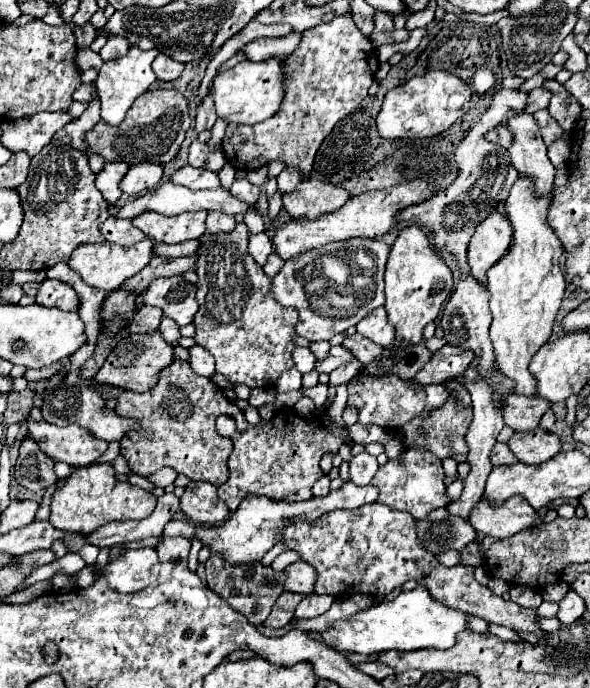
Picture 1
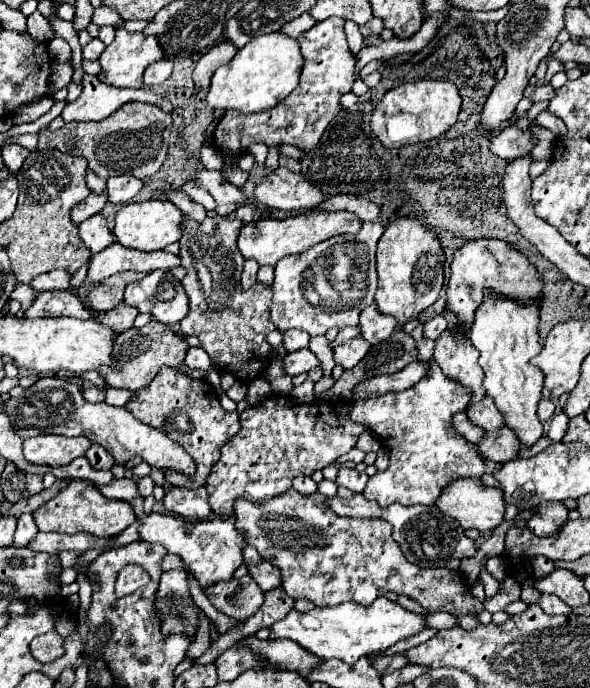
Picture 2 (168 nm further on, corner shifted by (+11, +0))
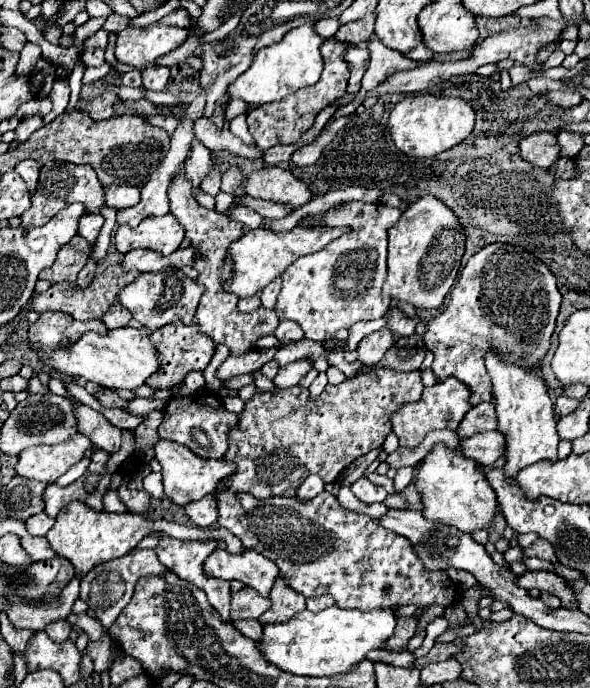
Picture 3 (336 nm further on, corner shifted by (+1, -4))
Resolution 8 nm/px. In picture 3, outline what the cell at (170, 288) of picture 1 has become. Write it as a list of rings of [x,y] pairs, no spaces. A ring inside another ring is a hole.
[[[164,268],[160,272],[140,274],[138,280],[134,280],[126,288],[122,288],[122,292],[118,294],[118,300],[124,308],[128,308],[132,312],[132,318],[136,318],[148,332],[154,332],[176,320],[190,324],[194,320],[202,292],[204,292],[202,284],[188,278],[182,270]]]

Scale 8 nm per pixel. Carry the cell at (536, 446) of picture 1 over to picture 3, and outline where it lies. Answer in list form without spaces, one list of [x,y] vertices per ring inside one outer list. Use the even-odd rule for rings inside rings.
[[[498,430],[478,432],[478,436],[462,440],[462,454],[488,468],[504,454],[504,436]]]

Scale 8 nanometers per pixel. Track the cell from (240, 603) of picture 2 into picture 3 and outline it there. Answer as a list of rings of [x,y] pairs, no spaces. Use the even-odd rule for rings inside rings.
[[[242,588],[232,594],[232,620],[234,618],[260,618],[270,608],[270,600],[252,588]]]

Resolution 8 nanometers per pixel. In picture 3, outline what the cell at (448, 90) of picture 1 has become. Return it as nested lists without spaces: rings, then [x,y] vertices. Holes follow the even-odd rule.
[[[412,94],[400,100],[390,112],[388,128],[398,150],[408,156],[436,156],[470,136],[476,114],[472,106],[460,98],[436,94]]]

